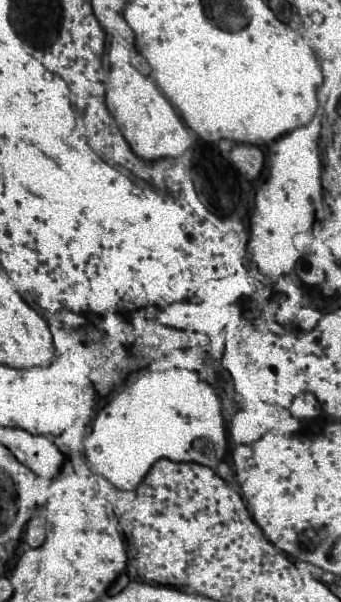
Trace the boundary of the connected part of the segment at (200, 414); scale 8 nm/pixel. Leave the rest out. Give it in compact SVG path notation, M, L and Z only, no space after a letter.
M145 372L97 414L93 432L85 440L87 460L91 470L105 476L115 488L135 490L159 458L215 466L207 460L203 444L205 438L223 436L223 424L221 404L215 392L193 372Z

